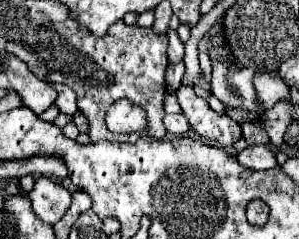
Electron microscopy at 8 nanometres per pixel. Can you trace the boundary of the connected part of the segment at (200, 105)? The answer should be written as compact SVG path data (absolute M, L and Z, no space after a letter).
M181 85L177 89L177 99L191 123L191 129L195 129L203 139L217 141L221 145L233 145L235 141L241 139L239 123L223 115L217 115L205 99L195 95L193 87Z

